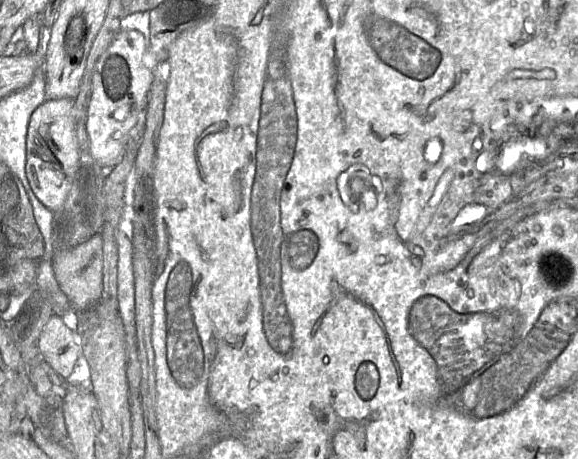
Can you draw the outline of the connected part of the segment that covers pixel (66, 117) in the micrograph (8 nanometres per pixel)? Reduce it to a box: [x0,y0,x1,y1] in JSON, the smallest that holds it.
[25,99,79,212]

